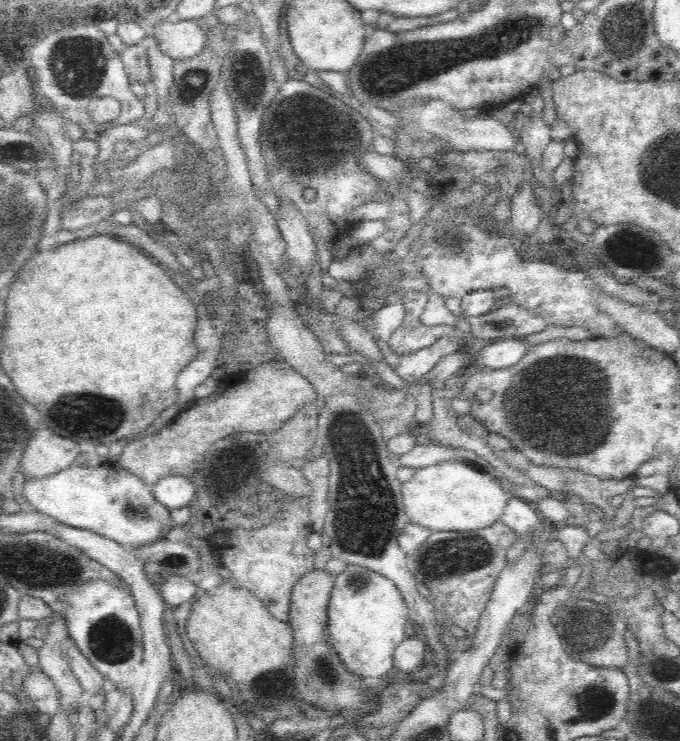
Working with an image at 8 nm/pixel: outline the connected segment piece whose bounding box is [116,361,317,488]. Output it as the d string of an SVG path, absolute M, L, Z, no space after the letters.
M264 361L220 394L214 392L204 400L194 398L185 411L180 410L162 429L127 440L116 463L151 488L164 476L192 478L207 448L216 440L235 432L270 434L286 424L304 404L315 404L316 397L313 384L288 363Z

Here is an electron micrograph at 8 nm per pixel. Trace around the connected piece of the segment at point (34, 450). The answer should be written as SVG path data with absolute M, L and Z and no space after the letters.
M38 426L26 442L18 471L28 477L41 477L60 472L76 462L84 447L64 438L46 426Z

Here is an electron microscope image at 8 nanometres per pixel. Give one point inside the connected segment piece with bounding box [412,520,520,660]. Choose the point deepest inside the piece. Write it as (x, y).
(460, 570)

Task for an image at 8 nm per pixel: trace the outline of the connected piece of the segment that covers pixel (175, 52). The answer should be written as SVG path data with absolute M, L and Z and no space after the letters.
M160 20L149 29L149 36L158 44L158 49L173 60L186 60L198 56L208 38L204 25L198 26L195 20L180 20L176 24Z

